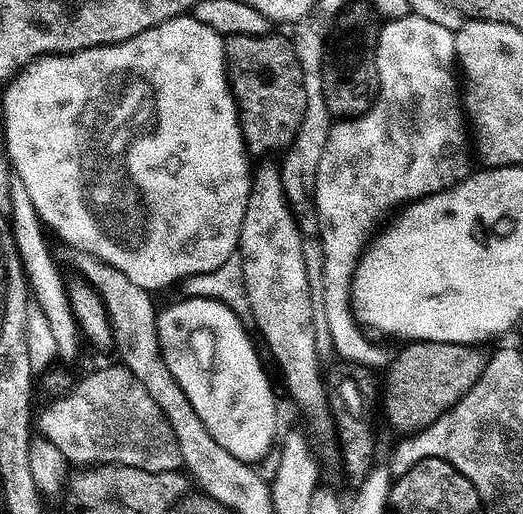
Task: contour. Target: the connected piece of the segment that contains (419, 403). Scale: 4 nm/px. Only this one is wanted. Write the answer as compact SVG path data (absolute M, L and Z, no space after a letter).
M421 342L411 343L402 352L402 357L397 357L396 363L389 369L390 389L386 392L386 416L390 419L390 424L396 431L401 434L413 434L415 432L423 432L426 428L430 428L433 424L439 423L443 419L442 415L453 413L454 409L463 398L472 390L474 386L474 372L478 372L478 368L474 368L474 364L478 364L478 356L470 356L470 352L458 352L458 344L423 344Z

